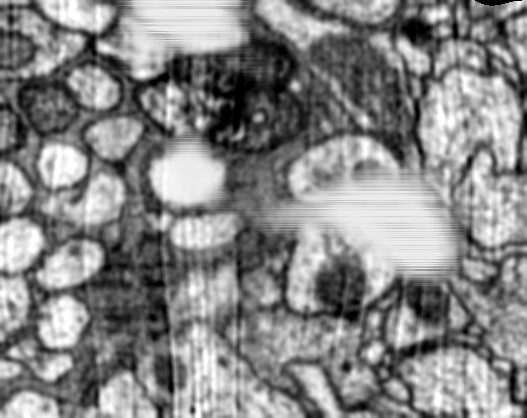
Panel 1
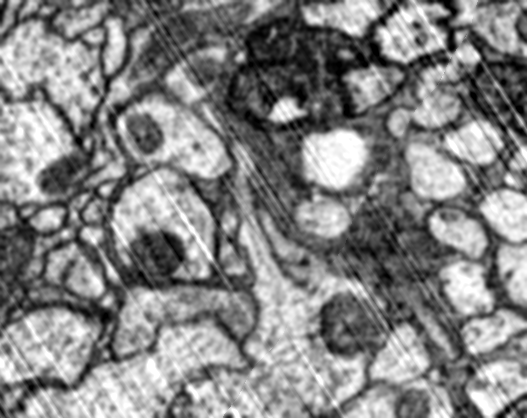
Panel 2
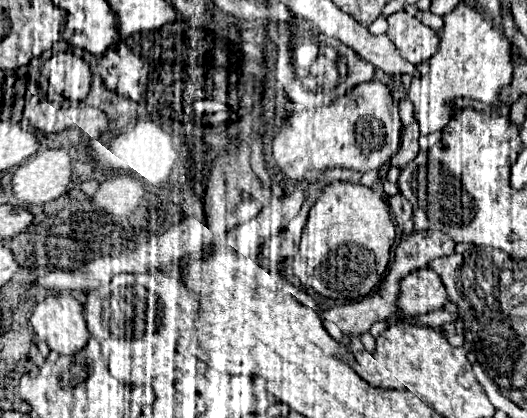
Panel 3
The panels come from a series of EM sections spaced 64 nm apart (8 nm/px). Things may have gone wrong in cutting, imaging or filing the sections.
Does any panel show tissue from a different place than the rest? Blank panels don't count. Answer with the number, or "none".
none

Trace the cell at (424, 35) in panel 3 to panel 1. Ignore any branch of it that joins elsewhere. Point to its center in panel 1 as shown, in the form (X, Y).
(464, 52)

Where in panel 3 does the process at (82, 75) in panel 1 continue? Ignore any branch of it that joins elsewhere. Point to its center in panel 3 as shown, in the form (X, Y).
(69, 76)

